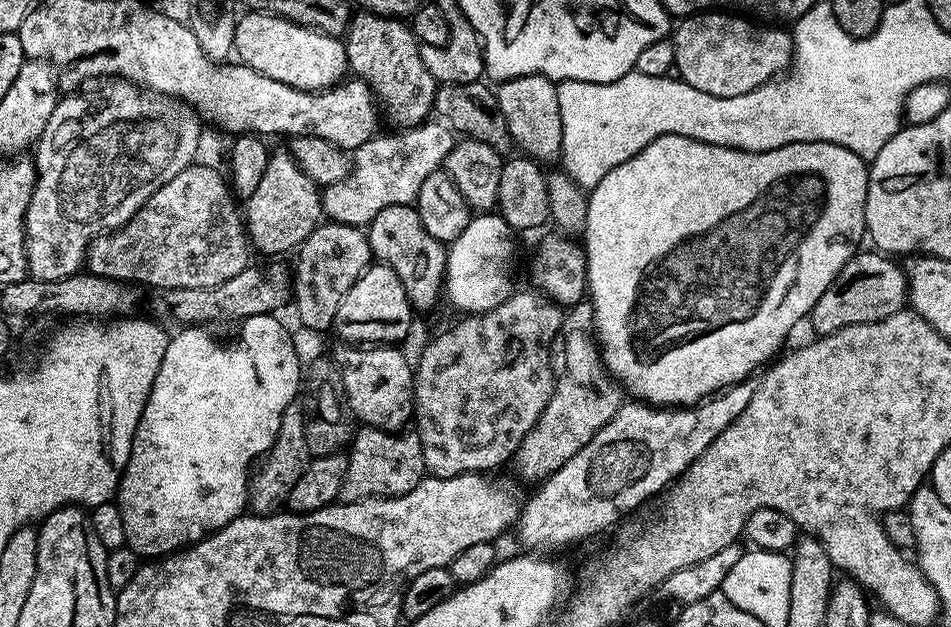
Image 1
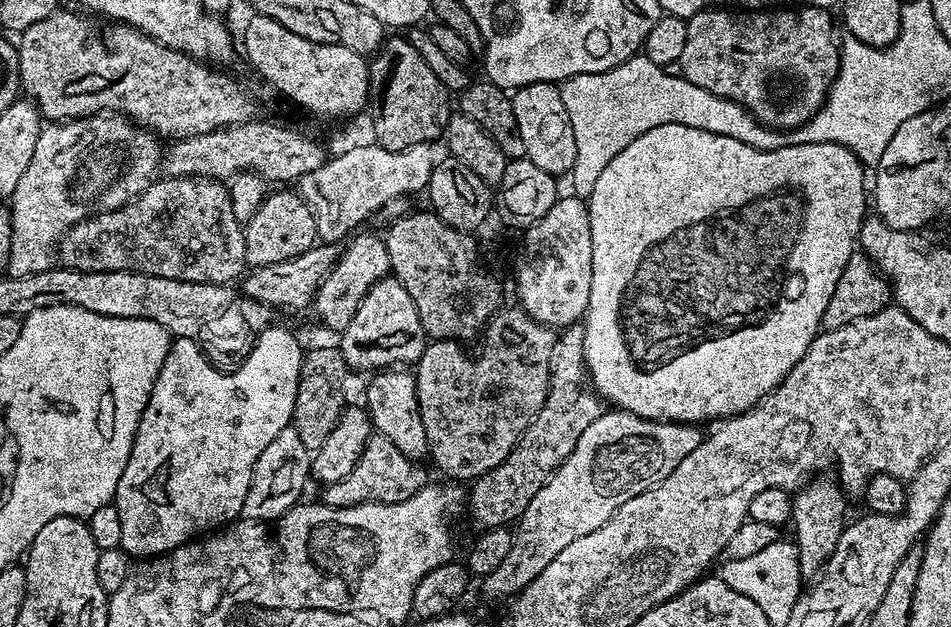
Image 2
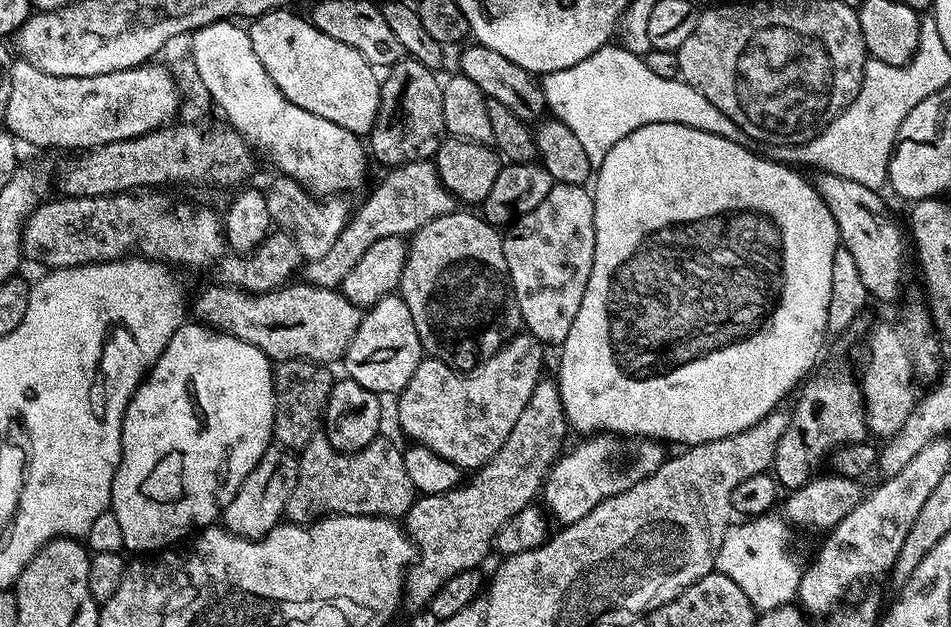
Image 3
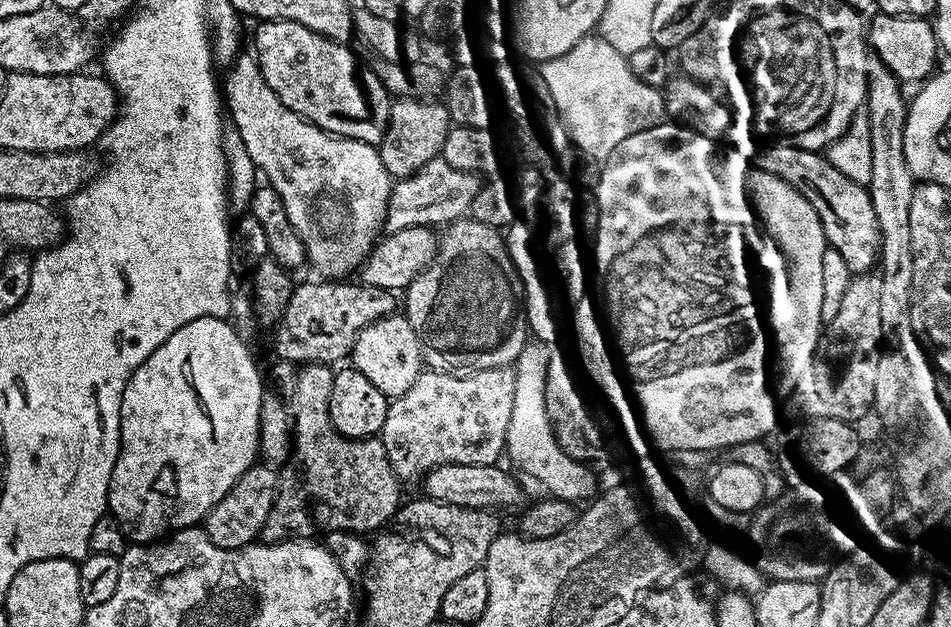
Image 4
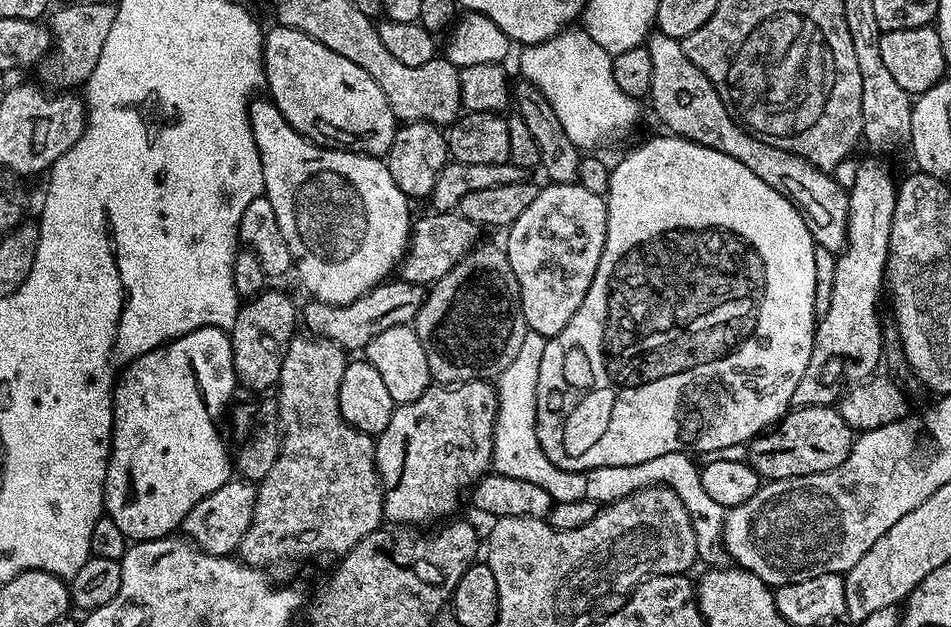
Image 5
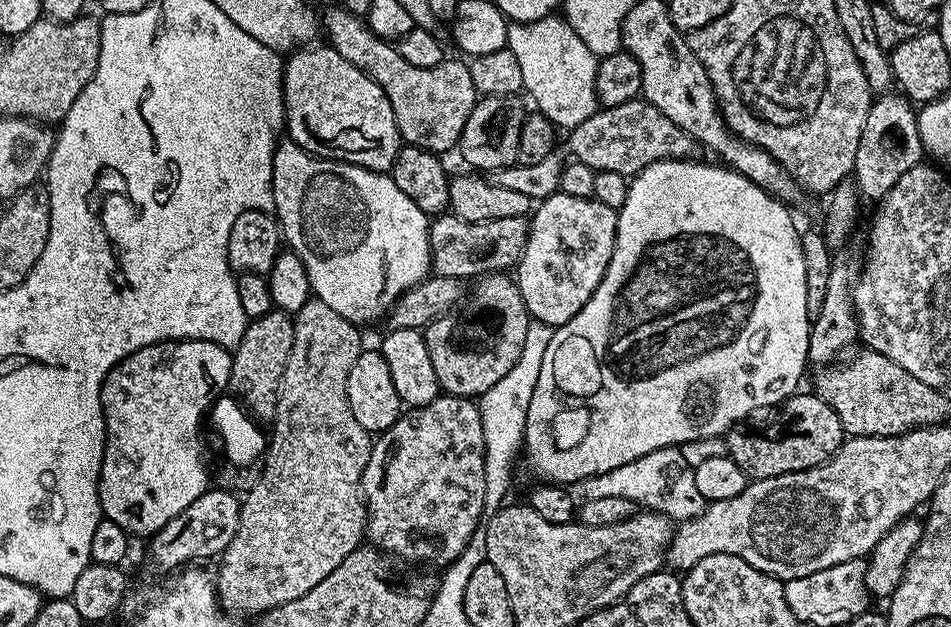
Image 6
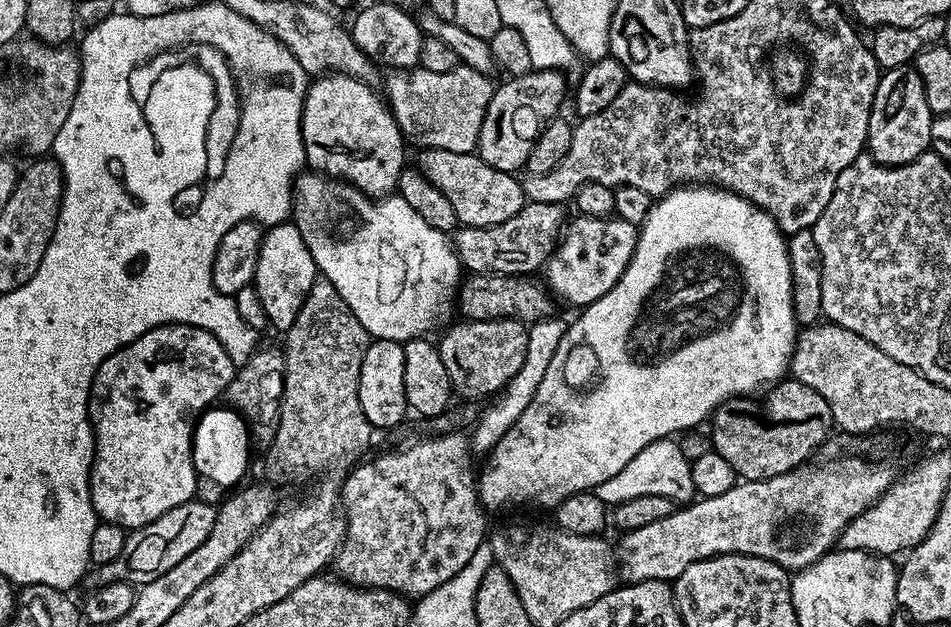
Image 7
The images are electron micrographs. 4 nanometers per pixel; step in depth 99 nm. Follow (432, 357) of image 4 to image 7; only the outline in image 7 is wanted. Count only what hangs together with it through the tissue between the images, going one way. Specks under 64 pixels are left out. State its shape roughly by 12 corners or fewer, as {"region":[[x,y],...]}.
{"region":[[465,319],[438,340],[452,391],[495,397],[526,359],[523,320]]}

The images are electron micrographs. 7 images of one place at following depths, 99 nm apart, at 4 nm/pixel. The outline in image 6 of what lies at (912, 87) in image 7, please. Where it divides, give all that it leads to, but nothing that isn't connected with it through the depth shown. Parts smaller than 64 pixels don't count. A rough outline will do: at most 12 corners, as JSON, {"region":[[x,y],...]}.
{"region":[[873,99],[852,167],[859,195],[883,200],[925,159],[912,101]]}

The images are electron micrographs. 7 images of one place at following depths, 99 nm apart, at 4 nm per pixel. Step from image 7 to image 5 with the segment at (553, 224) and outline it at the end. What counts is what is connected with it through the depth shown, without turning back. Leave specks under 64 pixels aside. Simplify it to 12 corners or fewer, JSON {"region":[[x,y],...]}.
{"region":[[459,211],[411,225],[399,279],[431,286],[481,239]]}

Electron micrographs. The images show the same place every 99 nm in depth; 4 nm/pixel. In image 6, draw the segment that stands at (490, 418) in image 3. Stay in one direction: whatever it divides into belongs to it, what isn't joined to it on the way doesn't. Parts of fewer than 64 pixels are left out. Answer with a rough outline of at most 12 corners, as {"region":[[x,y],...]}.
{"region":[[441,394],[375,437],[371,547],[455,562],[485,519],[479,403]]}

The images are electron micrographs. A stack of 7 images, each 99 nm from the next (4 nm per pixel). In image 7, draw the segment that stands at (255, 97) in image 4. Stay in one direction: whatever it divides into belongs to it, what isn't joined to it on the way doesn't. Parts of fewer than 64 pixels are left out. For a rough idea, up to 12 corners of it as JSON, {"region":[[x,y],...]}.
{"region":[[308,170],[291,219],[369,337],[423,337],[453,241],[399,194]]}

